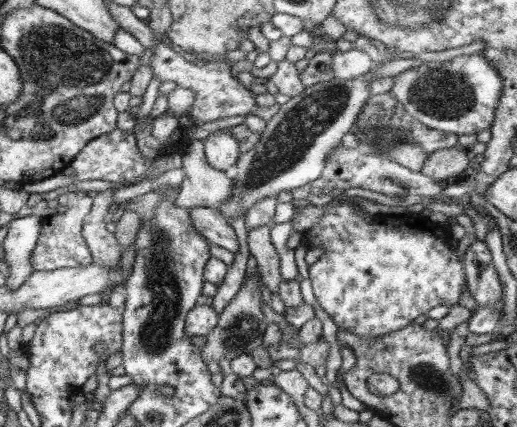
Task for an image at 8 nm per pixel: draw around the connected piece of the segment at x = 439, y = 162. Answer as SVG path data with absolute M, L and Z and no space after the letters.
M444 148L435 150L428 155L421 172L437 183L464 173L468 168L467 150L463 148Z

